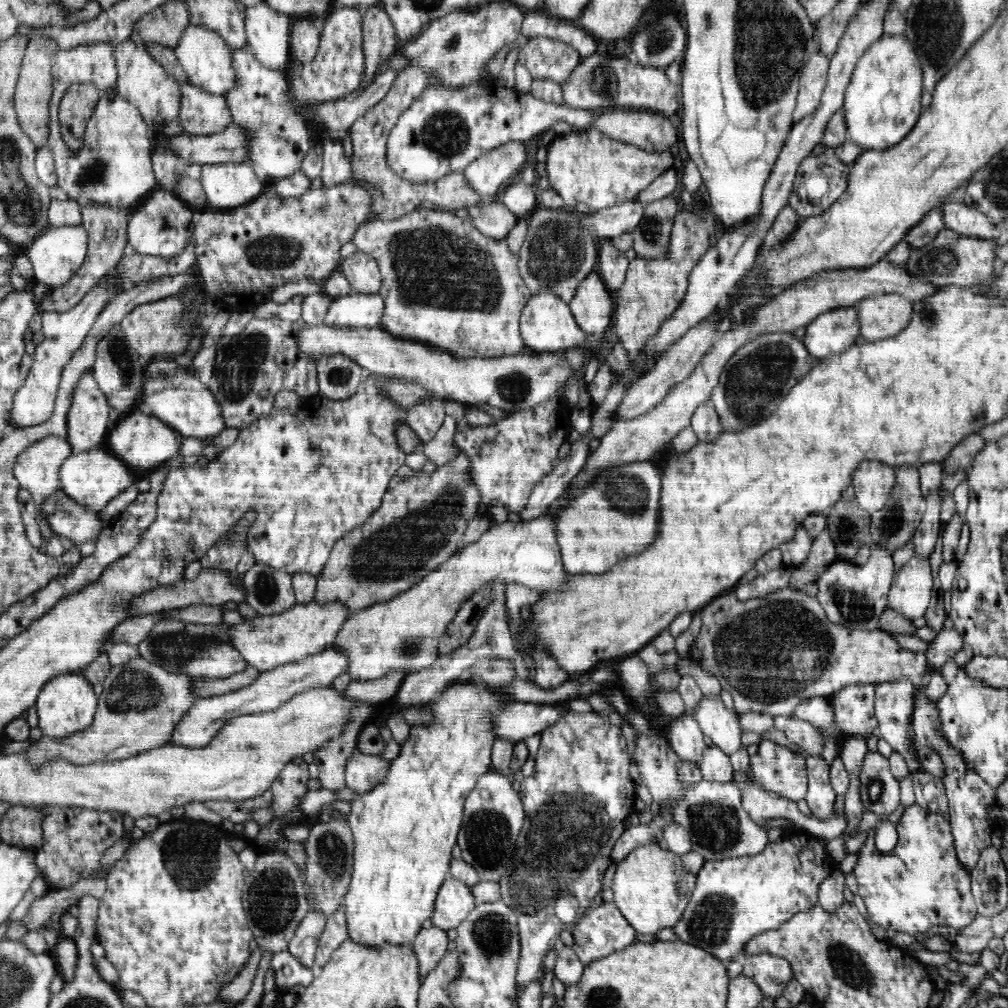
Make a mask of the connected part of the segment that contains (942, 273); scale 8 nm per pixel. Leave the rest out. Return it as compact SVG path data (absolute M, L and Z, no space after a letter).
M951 229L940 230L934 240L926 244L924 248L916 250L903 264L905 274L923 278L925 282L933 286L943 287L944 285L972 285L984 277L988 277L995 266L999 266L1000 260L996 258L994 248L998 244L977 238L976 236L964 235Z

